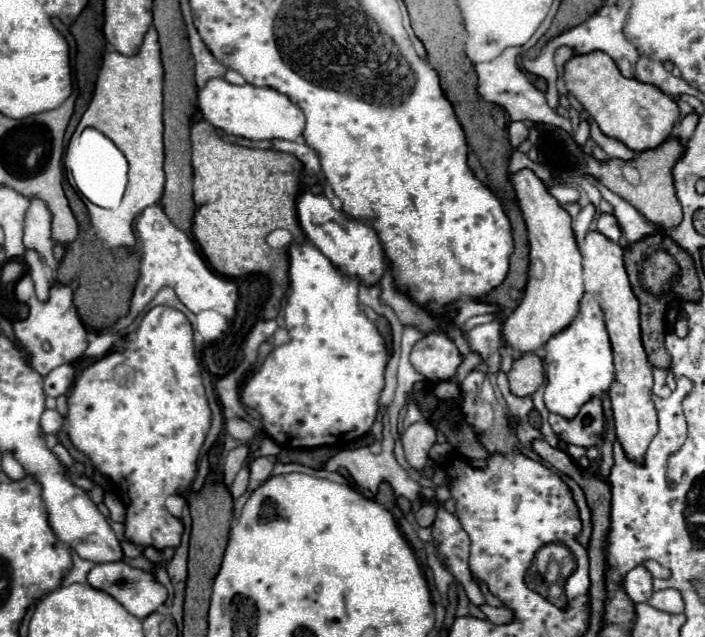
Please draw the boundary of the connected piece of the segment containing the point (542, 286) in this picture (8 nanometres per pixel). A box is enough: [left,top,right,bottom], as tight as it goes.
[500,169,584,353]

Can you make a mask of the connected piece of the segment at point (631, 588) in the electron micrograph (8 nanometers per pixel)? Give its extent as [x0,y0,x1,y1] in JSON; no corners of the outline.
[622,565,652,603]

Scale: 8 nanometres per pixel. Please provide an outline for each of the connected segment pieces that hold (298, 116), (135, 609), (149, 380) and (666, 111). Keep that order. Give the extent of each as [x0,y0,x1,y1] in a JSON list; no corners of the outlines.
[[198,79,304,141],[88,561,168,619],[68,307,211,549],[564,51,680,153]]

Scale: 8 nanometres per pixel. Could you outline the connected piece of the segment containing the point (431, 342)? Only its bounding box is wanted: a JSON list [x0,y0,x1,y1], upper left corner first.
[410,333,462,383]

